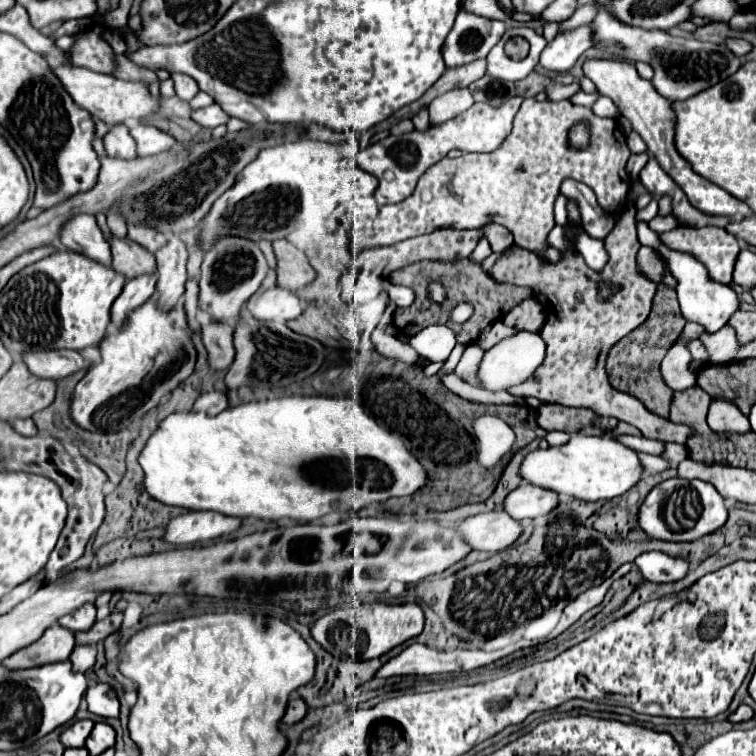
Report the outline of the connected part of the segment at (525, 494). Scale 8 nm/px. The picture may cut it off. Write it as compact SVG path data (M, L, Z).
M532 484L518 486L506 496L504 502L504 510L516 520L550 514L556 506L558 506L558 492Z

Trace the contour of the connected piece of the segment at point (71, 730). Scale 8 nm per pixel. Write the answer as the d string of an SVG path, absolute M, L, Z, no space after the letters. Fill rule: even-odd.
M76 720L62 732L62 744L66 748L80 748L84 740L90 736L94 722L92 720Z

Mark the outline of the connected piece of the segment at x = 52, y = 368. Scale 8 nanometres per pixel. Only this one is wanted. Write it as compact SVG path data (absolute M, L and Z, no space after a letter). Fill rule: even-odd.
M48 350L48 352L28 352L22 356L26 366L34 376L62 380L72 372L86 370L90 366L88 360L82 358L76 350Z

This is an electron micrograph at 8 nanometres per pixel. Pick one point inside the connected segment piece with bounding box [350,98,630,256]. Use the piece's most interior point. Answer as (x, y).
(516, 185)

